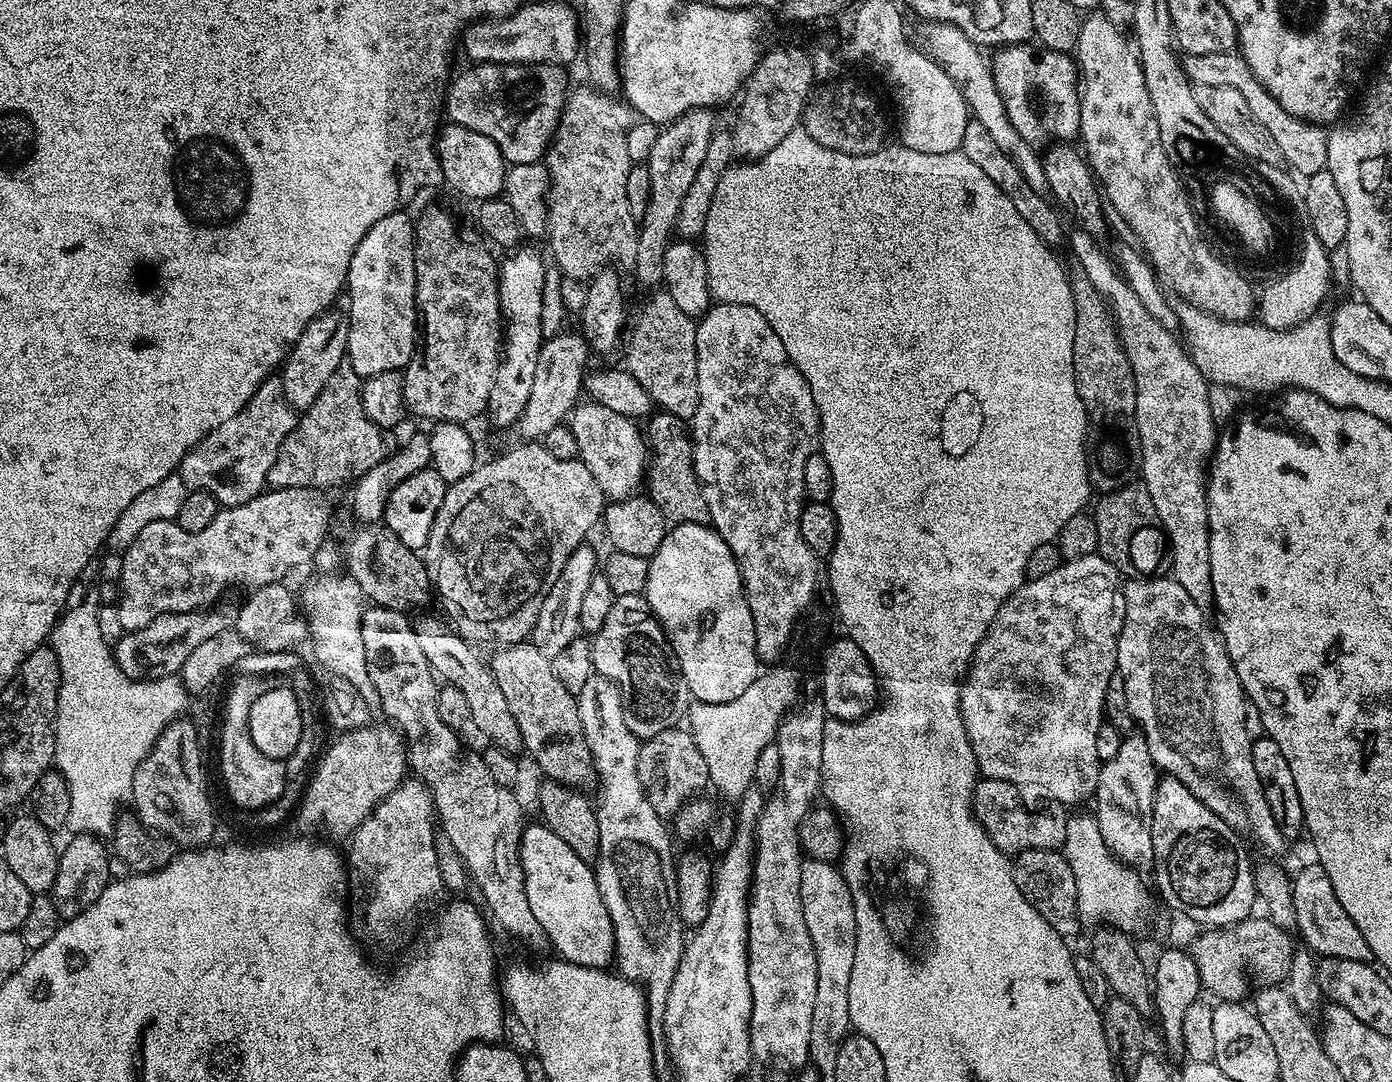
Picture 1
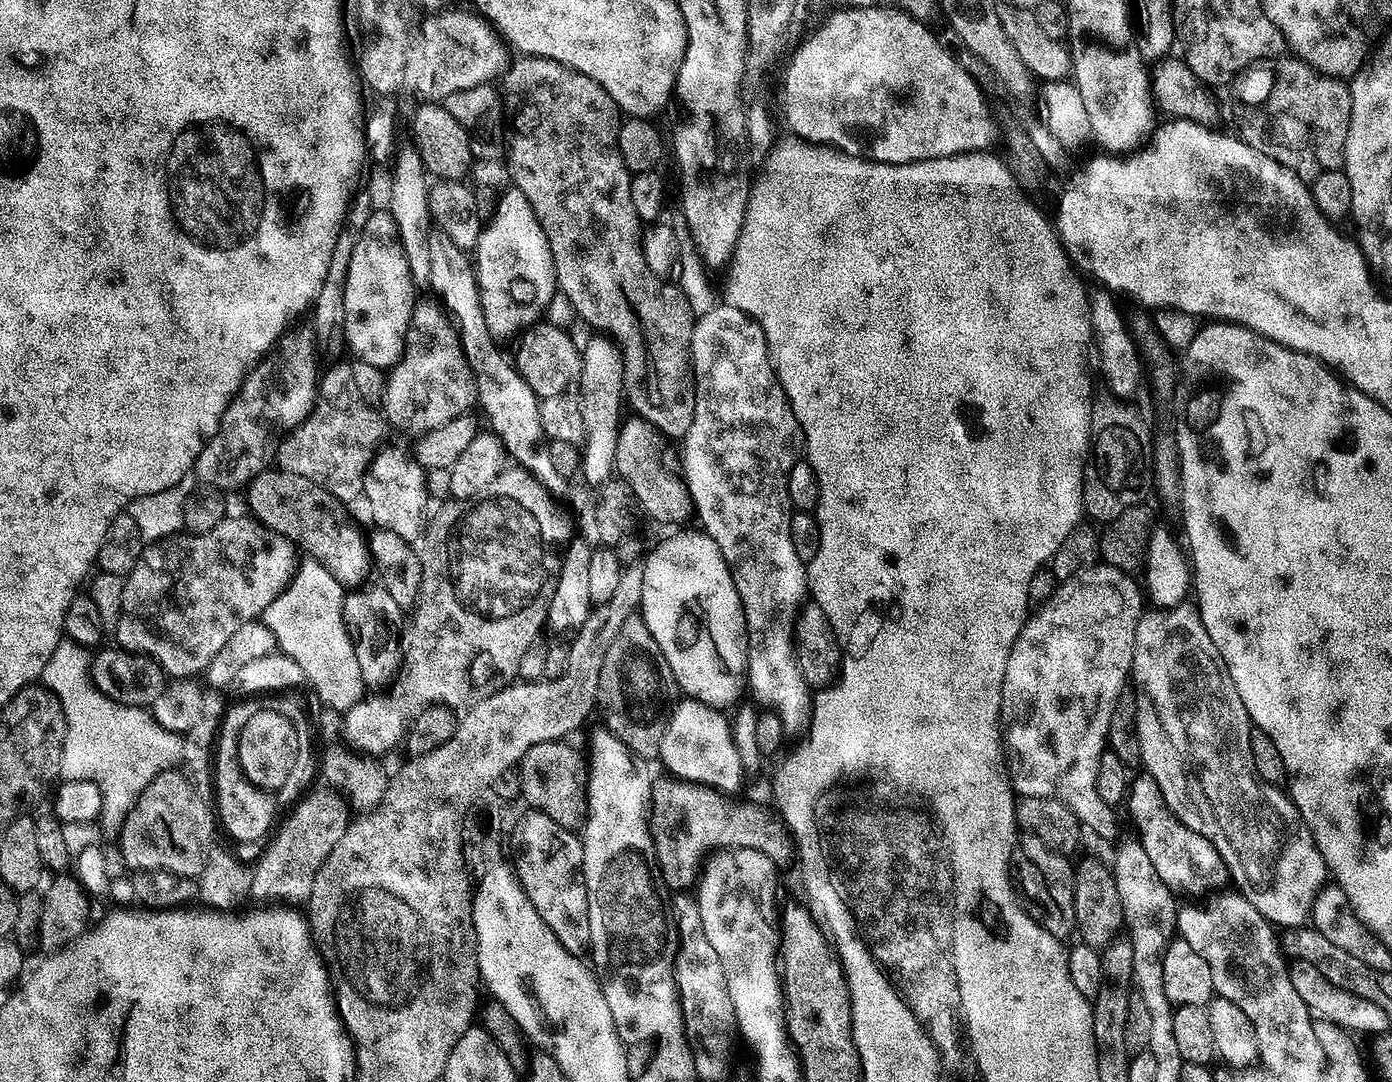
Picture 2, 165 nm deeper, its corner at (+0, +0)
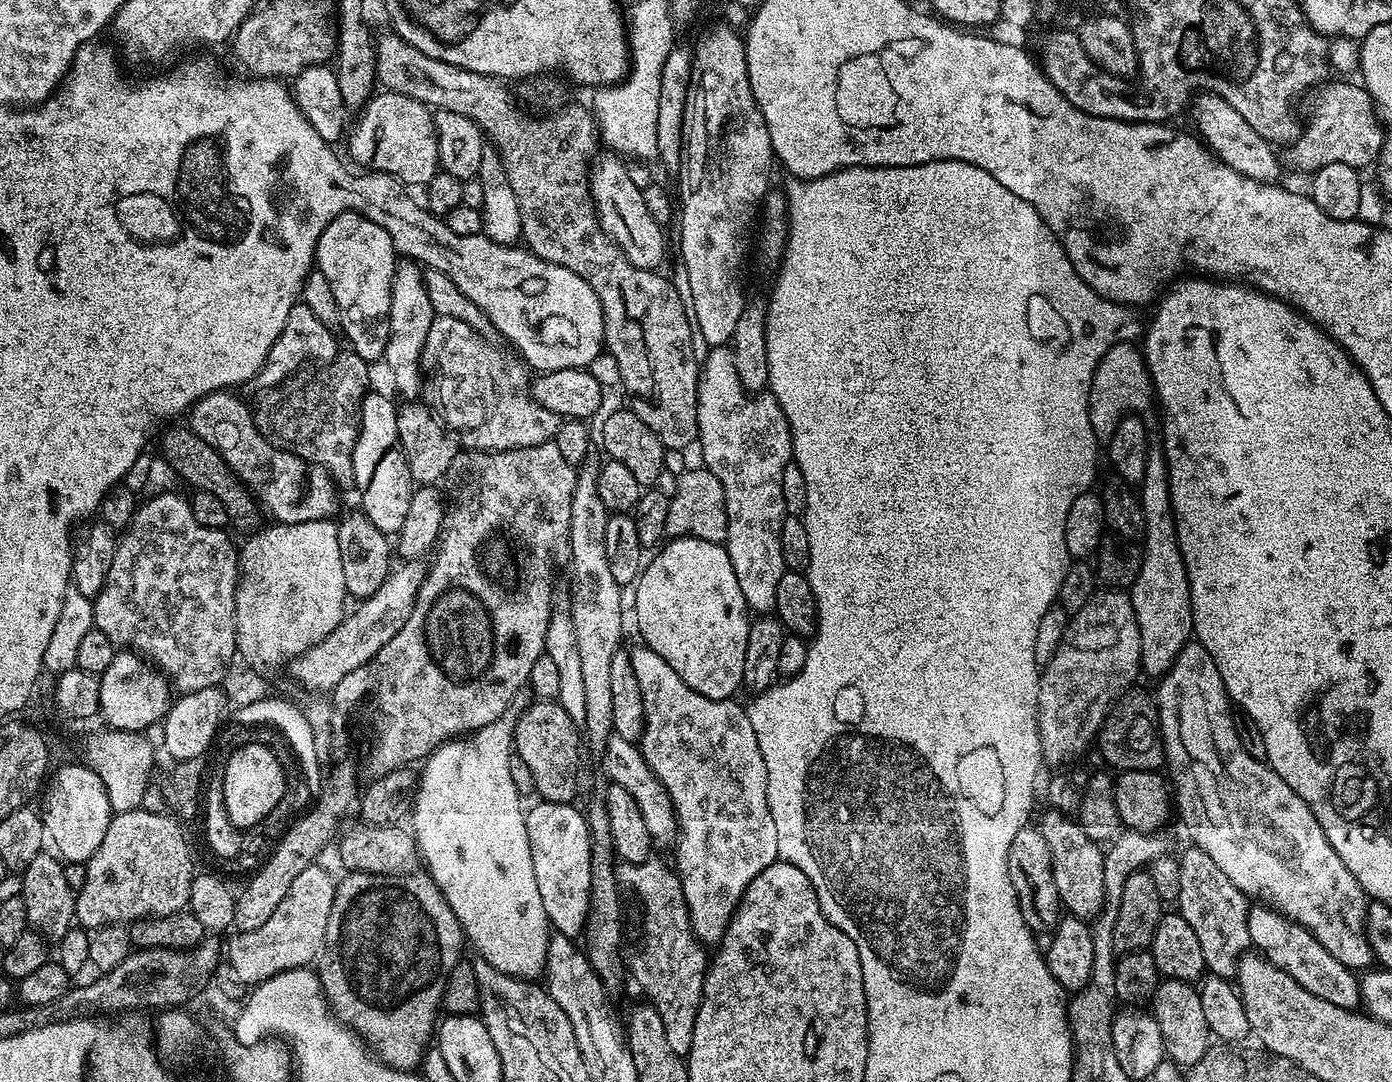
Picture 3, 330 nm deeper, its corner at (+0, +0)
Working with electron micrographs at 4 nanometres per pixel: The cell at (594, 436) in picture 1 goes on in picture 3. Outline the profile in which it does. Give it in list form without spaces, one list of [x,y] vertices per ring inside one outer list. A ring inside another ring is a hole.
[[[436,316],[433,319],[432,325],[430,326],[430,334],[428,335],[428,346],[427,351],[432,352],[432,360],[436,363],[436,404],[435,407],[438,409],[439,419],[443,419],[448,416],[448,420],[452,420],[453,433],[458,434],[461,432],[464,435],[464,440],[469,449],[472,450],[483,450],[485,452],[505,452],[511,448],[529,448],[530,446],[538,446],[540,443],[546,443],[548,441],[555,441],[556,431],[560,429],[562,423],[561,417],[551,413],[550,410],[546,410],[545,406],[539,405],[534,399],[530,391],[530,376],[526,371],[525,365],[520,362],[516,362],[516,365],[512,368],[512,360],[504,352],[499,352],[498,349],[492,345],[491,339],[478,335],[477,332],[470,326],[466,326],[466,322],[462,322],[458,318],[450,318],[449,316]]]

